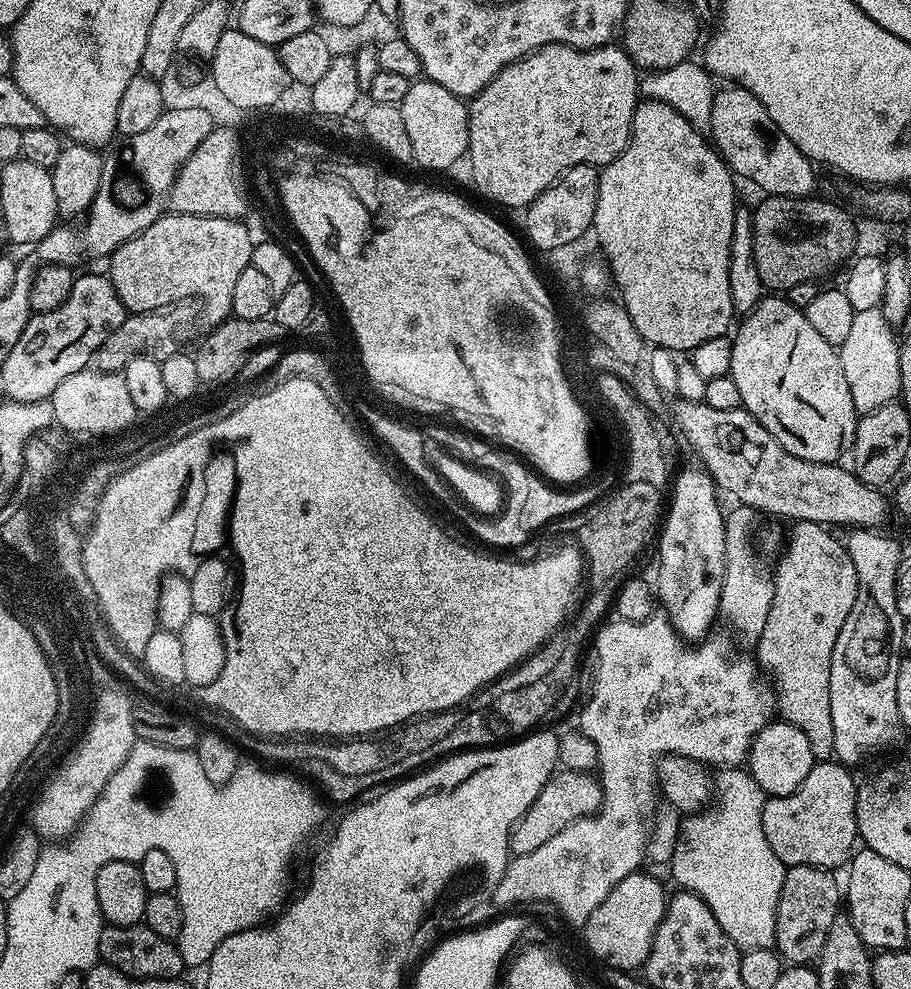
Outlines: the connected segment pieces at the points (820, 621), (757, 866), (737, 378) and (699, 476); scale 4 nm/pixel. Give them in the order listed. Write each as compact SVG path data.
M797 520L791 525L792 533L787 533L784 553L774 568L774 602L762 634L754 645L754 659L765 673L772 675L774 704L782 715L783 723L798 726L810 741L810 750L817 761L824 762L833 755L834 725L830 712L830 664L834 644L854 606L858 594L858 575L851 561L847 547L831 536L823 524Z
M724 768L719 772L714 780L715 804L683 819L668 870L671 870L677 887L703 898L714 912L722 930L726 931L741 951L772 948L776 942L778 898L781 896L787 867L771 849L762 831L762 810L766 794L745 769Z
M768 294L763 300L758 302L758 306L753 312L748 313L739 321L738 327L735 329L736 336L732 340L732 357L730 358L730 374L734 378L734 383L738 385L738 394L740 395L740 403L744 411L749 412L761 426L769 432L781 446L790 454L794 454L798 458L802 458L806 462L822 462L823 464L835 464L841 458L840 455L847 453L851 449L854 438L856 437L856 421L858 419L858 411L856 412L856 400L854 389L846 386L846 378L842 374L842 362L840 361L840 353L837 345L824 341L824 339L814 331L814 326L810 326L810 318L806 318L806 314L802 308L794 306L788 301L787 295L784 294Z
M695 467L682 469L676 485L671 485L670 503L658 532L660 581L654 584L672 629L685 642L699 642L713 631L712 623L720 616L726 562L726 512L720 509L721 497L711 474Z

